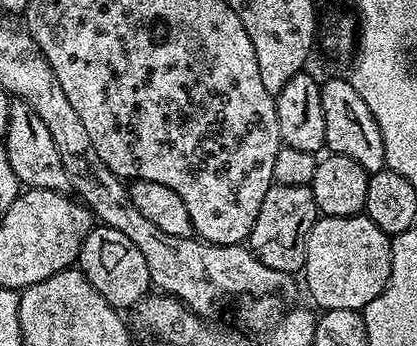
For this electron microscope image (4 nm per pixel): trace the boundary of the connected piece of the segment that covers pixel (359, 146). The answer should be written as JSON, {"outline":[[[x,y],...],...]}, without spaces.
{"outline":[[[350,79],[323,80],[321,90],[321,110],[325,113],[325,148],[328,153],[353,158],[357,166],[367,173],[380,172],[385,166],[385,142],[381,130],[377,126],[377,118],[369,106],[365,106],[365,98],[353,90]]]}

